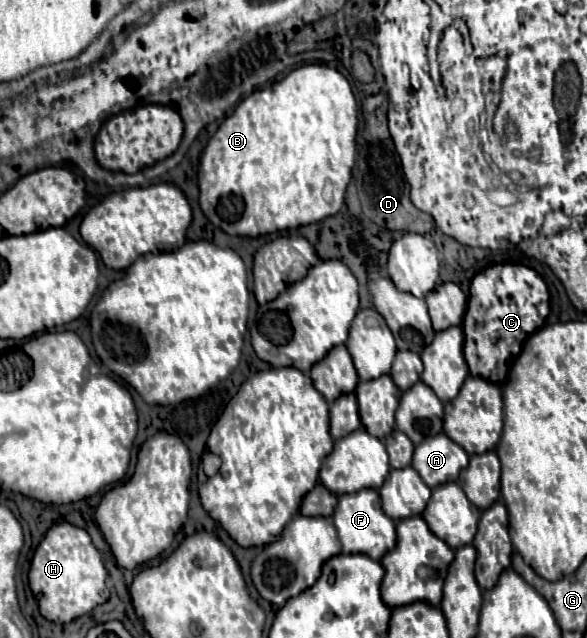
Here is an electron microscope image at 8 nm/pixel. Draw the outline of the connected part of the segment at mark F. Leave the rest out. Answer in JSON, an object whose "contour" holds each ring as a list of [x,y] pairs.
{"contour":[[[363,489],[359,493],[339,497],[339,505],[333,513],[333,521],[339,533],[339,541],[343,545],[343,553],[363,553],[379,561],[387,551],[395,549],[397,545],[395,521],[383,513],[381,497],[375,489]]]}

